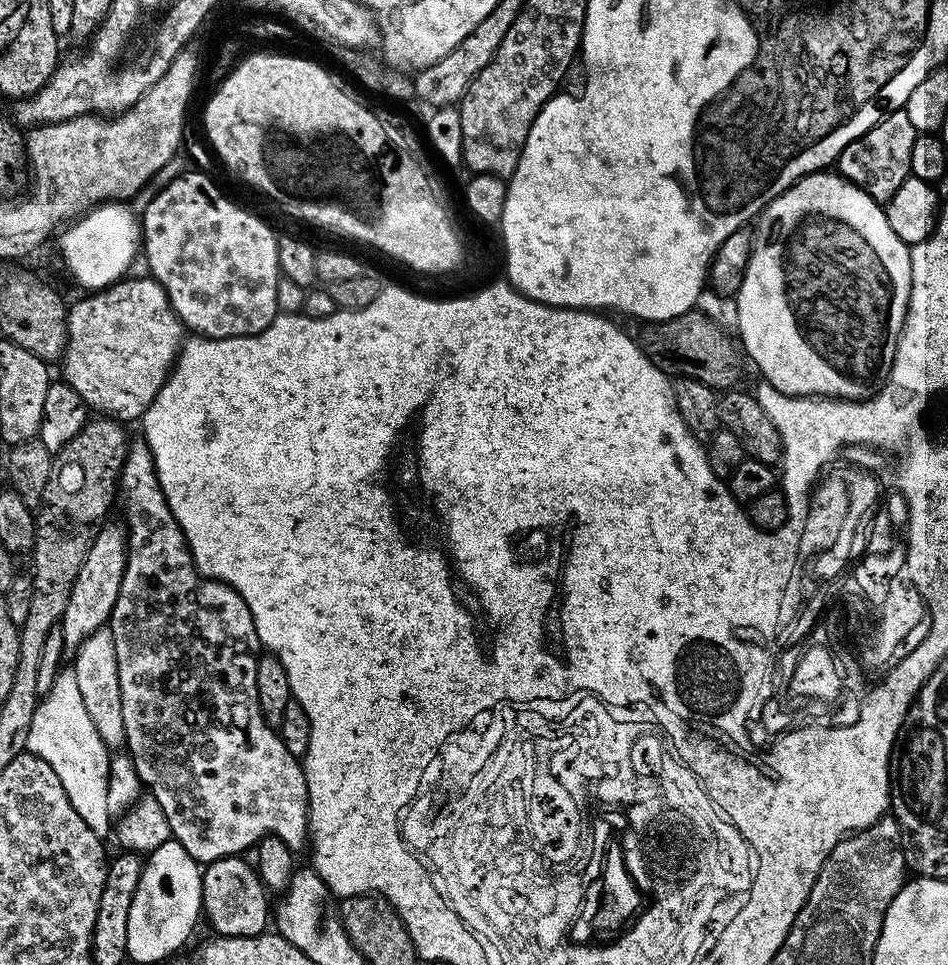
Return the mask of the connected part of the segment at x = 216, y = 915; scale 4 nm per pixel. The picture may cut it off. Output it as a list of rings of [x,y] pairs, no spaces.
[[[243,855],[218,858],[202,872],[203,915],[216,936],[261,936],[270,924],[270,893]]]

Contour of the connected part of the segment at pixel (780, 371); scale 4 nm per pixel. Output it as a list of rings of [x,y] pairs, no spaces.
[[[821,170],[811,176],[803,176],[796,184],[791,184],[778,198],[766,205],[755,221],[756,232],[752,241],[752,253],[742,278],[742,286],[735,294],[737,302],[738,340],[743,351],[756,363],[763,379],[784,395],[806,397],[833,397],[841,400],[861,401],[871,397],[887,381],[892,363],[896,357],[896,347],[908,317],[908,303],[912,289],[910,270],[910,248],[890,230],[887,211],[881,201],[866,194],[857,184],[845,180],[832,170]]]

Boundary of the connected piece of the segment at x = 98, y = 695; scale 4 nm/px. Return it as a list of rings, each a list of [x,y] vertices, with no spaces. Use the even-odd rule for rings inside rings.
[[[102,627],[82,644],[72,660],[72,669],[78,680],[79,693],[83,705],[94,722],[98,735],[109,749],[123,745],[126,726],[122,724],[122,686],[118,686],[117,655],[114,651],[114,638],[109,627]]]

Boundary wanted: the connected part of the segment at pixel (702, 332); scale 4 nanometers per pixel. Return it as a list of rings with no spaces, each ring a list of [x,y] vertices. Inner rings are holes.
[[[693,310],[691,312],[687,312],[686,314],[678,314],[674,318],[670,318],[669,320],[654,320],[651,322],[644,322],[639,325],[640,329],[637,332],[634,332],[634,339],[636,344],[642,351],[646,354],[646,358],[652,364],[653,368],[657,368],[658,370],[662,370],[664,373],[667,374],[670,378],[683,378],[685,380],[697,380],[698,382],[702,382],[706,386],[710,386],[711,388],[717,390],[732,390],[737,387],[736,384],[740,380],[740,356],[742,360],[742,352],[741,349],[738,347],[737,341],[735,339],[732,340],[729,333],[722,327],[718,322],[712,321],[710,317],[706,314],[699,312],[697,310]]]

